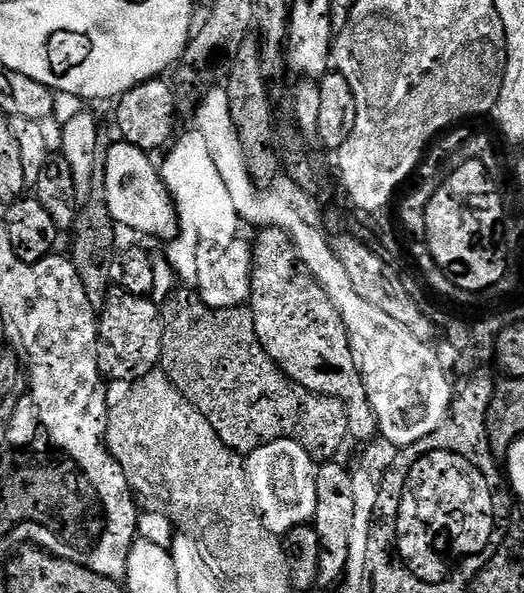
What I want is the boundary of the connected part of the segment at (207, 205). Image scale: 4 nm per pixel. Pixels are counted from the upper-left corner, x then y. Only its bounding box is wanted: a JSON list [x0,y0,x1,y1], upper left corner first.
[160,131,240,229]

